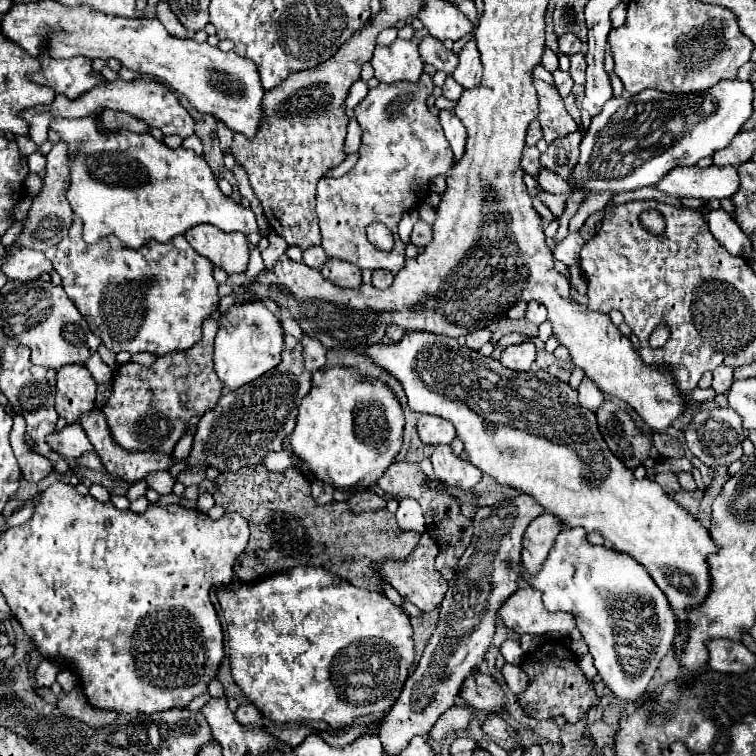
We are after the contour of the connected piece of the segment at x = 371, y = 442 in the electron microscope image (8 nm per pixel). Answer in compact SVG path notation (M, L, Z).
M328 368L312 374L312 390L302 400L290 444L316 480L354 492L378 484L402 450L402 428L402 408L382 382L364 380L352 368Z

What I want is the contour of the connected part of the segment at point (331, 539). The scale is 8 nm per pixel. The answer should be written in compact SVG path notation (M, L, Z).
M264 466L242 468L240 472L222 472L216 480L204 480L200 486L210 492L214 502L226 512L238 512L250 524L248 546L234 564L234 572L246 584L256 582L262 574L282 572L310 560L358 588L382 592L382 578L374 572L372 564L384 558L404 560L420 538L414 532L400 530L394 514L386 508L352 514L346 502L316 506L310 494L310 484L300 470L274 474Z

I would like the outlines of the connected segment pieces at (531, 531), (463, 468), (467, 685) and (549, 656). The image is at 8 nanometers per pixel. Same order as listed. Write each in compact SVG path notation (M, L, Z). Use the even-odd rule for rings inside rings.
M542 514L530 522L522 540L522 568L536 576L554 544L554 538L562 530L560 520L552 514Z
M436 446L430 460L432 460L432 466L434 466L436 478L444 486L470 490L482 478L482 472L478 468L474 468L470 462L454 456L450 446Z
M474 672L464 682L460 696L468 706L482 712L500 712L500 708L506 704L504 686L500 686L494 676L486 676L482 672Z
M548 640L534 654L528 654L522 662L522 670L528 674L530 686L524 694L518 696L518 702L524 712L534 718L546 720L560 714L568 722L578 722L586 710L598 702L598 694L594 692L592 682L582 676L576 664L576 654L570 652L560 640Z

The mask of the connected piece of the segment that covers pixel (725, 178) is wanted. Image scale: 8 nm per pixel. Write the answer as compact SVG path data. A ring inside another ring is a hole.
M674 168L674 172L668 172L656 188L664 194L672 194L676 198L730 198L738 190L738 172L728 168Z

